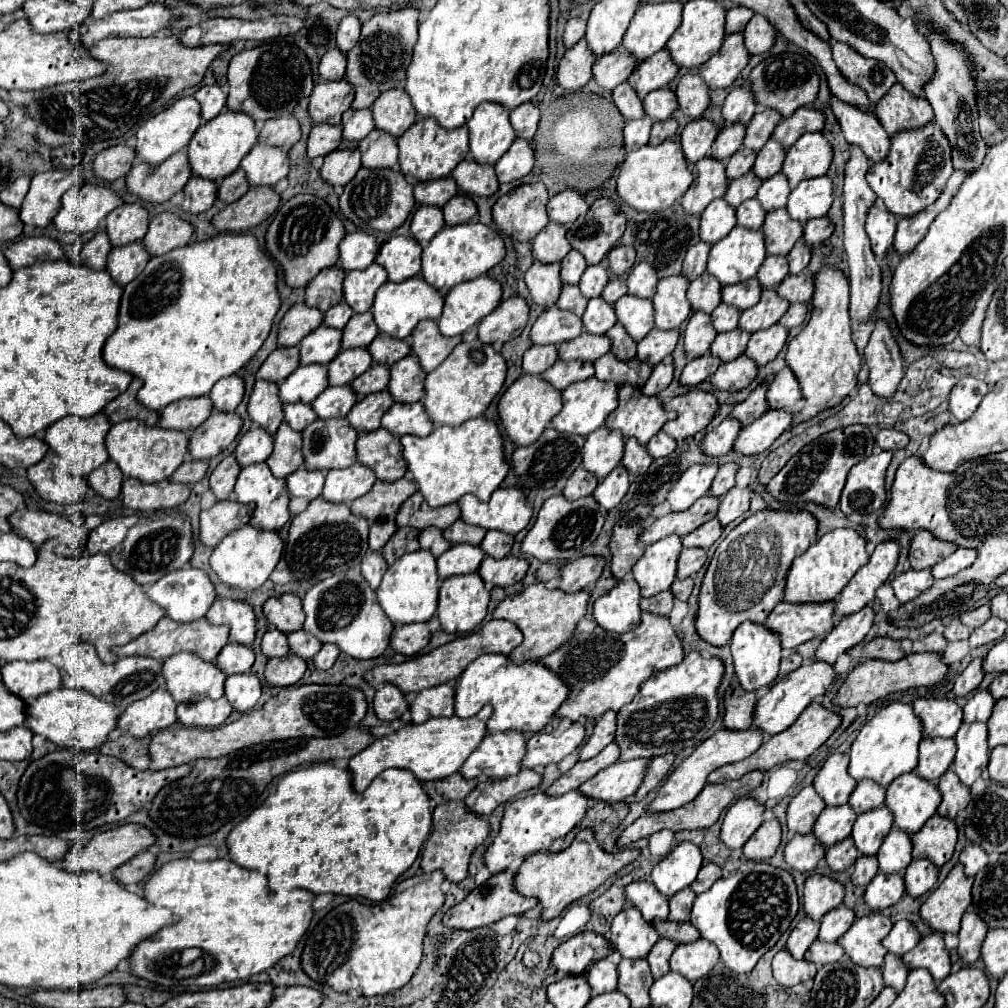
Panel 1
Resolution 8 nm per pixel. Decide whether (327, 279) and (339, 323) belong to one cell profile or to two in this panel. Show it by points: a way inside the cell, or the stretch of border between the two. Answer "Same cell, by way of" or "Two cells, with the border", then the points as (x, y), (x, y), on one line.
Two cells, with the border (323, 314), (324, 312), (327, 312), (331, 307), (337, 305), (337, 303), (343, 301)

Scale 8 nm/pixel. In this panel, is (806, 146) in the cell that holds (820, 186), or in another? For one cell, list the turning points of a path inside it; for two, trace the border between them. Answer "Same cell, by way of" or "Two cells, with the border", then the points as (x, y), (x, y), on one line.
Two cells, with the border (790, 190), (795, 189), (795, 187), (797, 187), (799, 183), (802, 183), (807, 179), (814, 179), (815, 177), (826, 176)

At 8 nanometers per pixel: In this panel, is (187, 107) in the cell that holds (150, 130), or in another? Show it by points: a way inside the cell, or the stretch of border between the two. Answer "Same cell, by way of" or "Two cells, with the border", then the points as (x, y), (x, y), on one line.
Same cell, by way of (169, 123)

